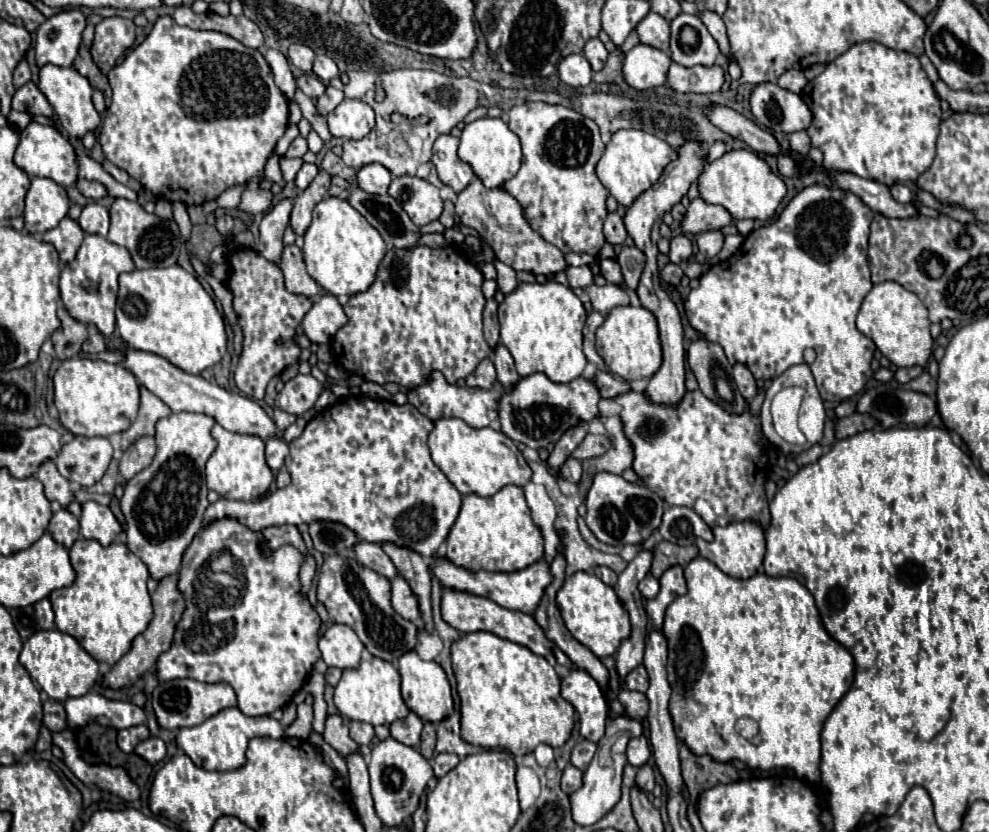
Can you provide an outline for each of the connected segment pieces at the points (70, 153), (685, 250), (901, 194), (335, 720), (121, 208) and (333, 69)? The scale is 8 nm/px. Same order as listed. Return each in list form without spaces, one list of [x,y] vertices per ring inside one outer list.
[[[29,123],[27,129],[21,131],[21,141],[17,145],[15,165],[23,169],[29,177],[49,177],[61,187],[73,187],[77,183],[77,155],[73,145],[51,125],[41,125],[41,123]]]
[[[677,235],[677,237],[671,237],[671,249],[669,249],[669,259],[671,263],[685,263],[693,253],[693,247],[691,247],[691,241],[685,237],[685,235]]]
[[[895,183],[895,185],[891,187],[891,195],[893,195],[893,199],[899,201],[899,203],[909,203],[909,201],[913,201],[911,189],[909,189],[907,185],[903,185],[903,183]]]
[[[329,715],[323,731],[325,741],[341,755],[347,757],[351,753],[359,753],[359,745],[349,737],[349,725],[339,715]]]
[[[115,199],[109,207],[111,227],[107,233],[107,241],[125,247],[131,253],[131,259],[137,269],[149,267],[171,267],[177,263],[181,249],[181,233],[173,219],[161,219],[155,213],[147,213],[137,201]]]
[[[317,55],[317,57],[315,57],[315,63],[313,63],[313,73],[315,73],[323,83],[329,83],[333,77],[339,75],[339,69],[337,69],[335,61],[329,59],[327,55]]]

